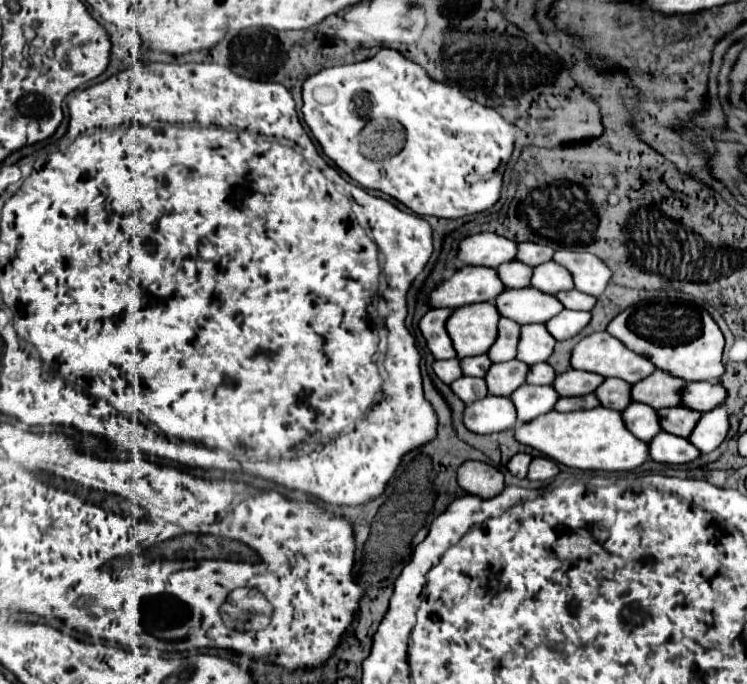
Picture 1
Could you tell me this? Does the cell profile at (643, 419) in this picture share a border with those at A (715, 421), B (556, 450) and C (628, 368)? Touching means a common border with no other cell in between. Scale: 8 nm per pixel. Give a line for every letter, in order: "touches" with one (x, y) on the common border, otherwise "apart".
A: apart
B: touches (631, 431)
C: apart

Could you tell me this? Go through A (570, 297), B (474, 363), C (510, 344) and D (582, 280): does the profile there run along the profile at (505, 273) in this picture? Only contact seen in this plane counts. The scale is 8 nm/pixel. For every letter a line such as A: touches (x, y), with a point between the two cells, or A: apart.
A: apart
B: apart
C: apart
D: apart

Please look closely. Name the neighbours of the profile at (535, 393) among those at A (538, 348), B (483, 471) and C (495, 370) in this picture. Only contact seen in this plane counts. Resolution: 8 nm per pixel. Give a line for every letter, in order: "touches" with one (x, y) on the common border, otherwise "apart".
A: apart
B: apart
C: touches (517, 388)

